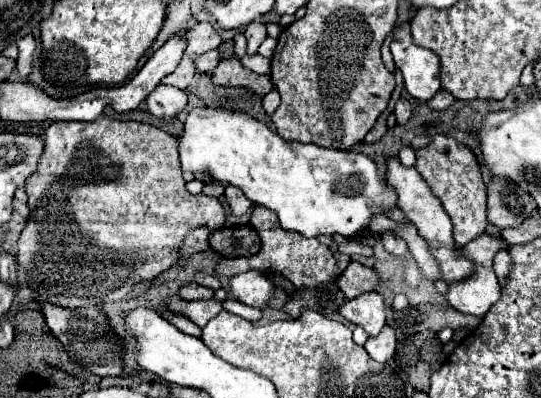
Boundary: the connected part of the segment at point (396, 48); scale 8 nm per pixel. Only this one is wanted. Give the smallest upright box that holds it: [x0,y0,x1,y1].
[390,23,440,101]

